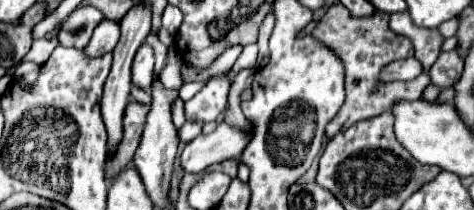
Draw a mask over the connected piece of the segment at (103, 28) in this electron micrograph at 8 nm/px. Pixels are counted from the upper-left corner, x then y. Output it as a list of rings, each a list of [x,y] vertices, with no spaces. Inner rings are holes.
[[[103,20],[97,30],[93,32],[93,38],[89,42],[89,46],[85,46],[85,56],[93,58],[93,56],[101,56],[107,52],[113,52],[113,48],[119,42],[119,24],[111,22],[111,20]]]

